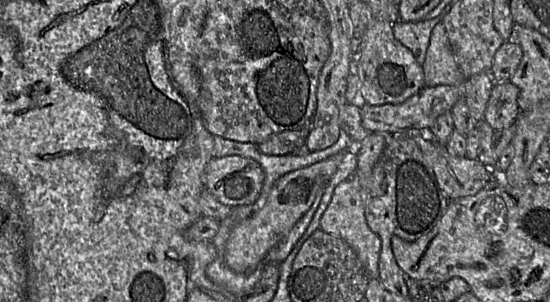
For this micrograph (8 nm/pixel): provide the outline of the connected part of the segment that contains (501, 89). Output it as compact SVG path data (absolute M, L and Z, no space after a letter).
M511 81L495 83L492 88L491 95L486 106L483 119L494 130L504 129L512 124L515 125L515 120L517 119L520 113L520 109L517 103L518 96L519 96L519 89Z

